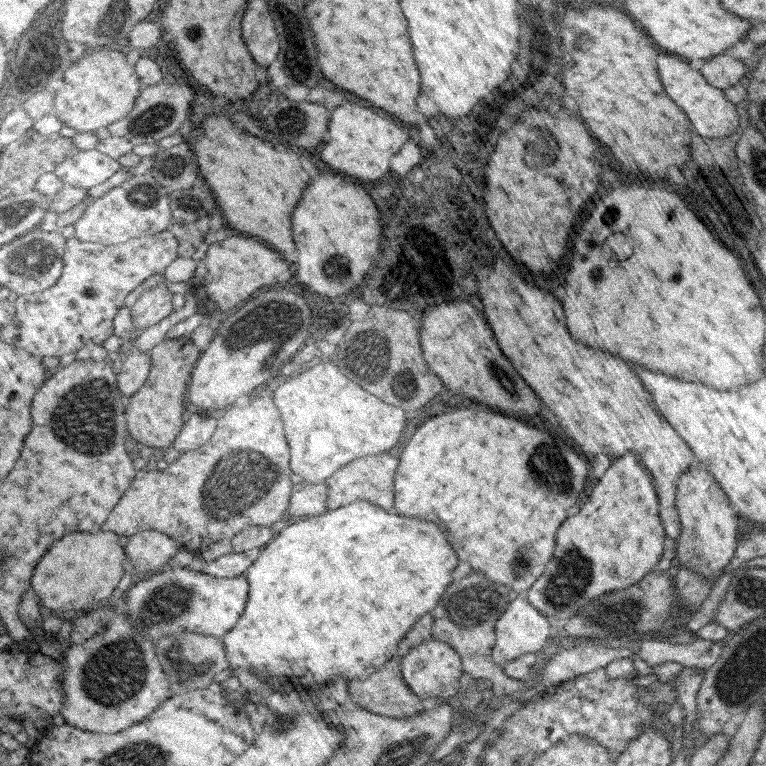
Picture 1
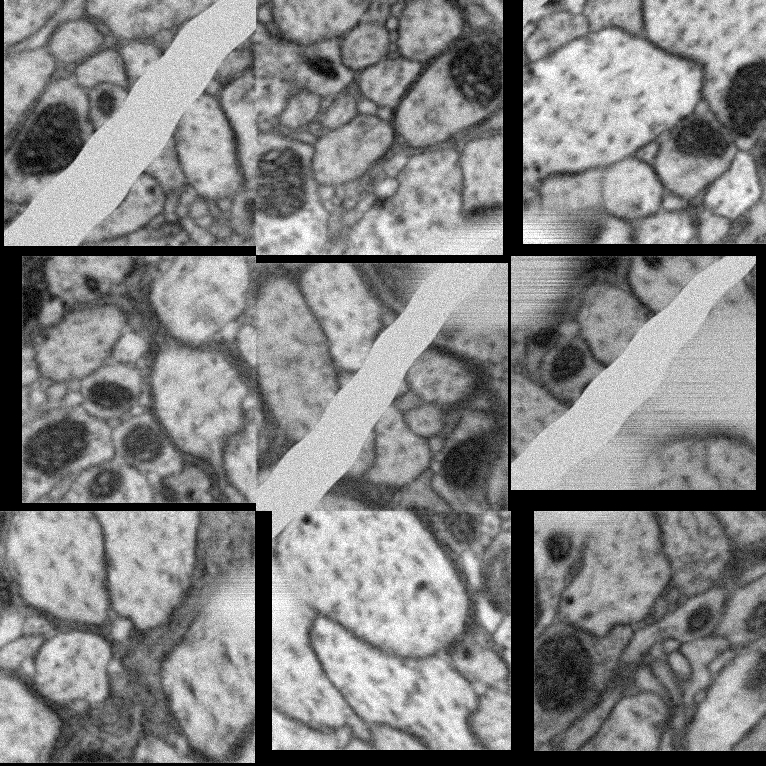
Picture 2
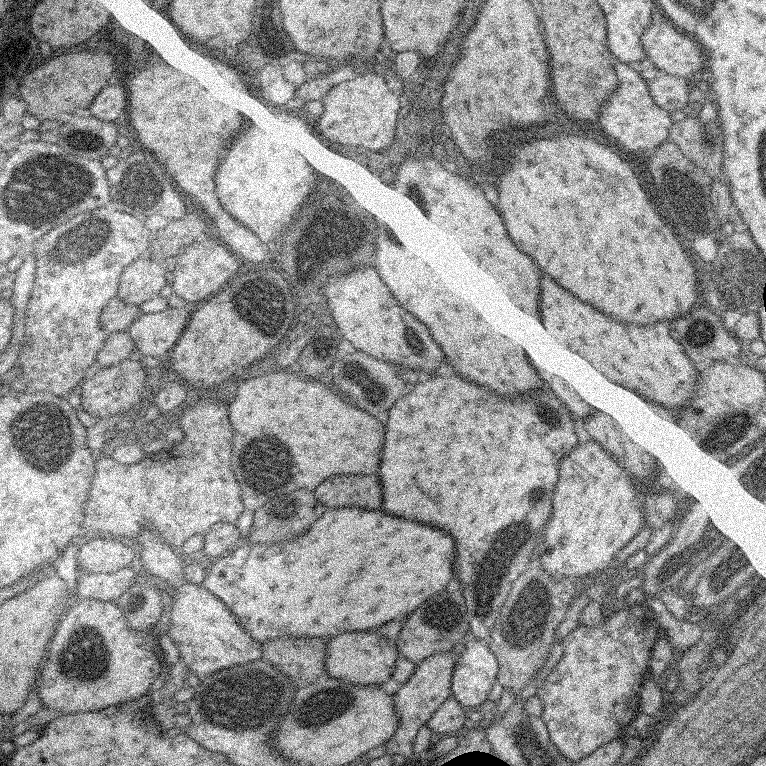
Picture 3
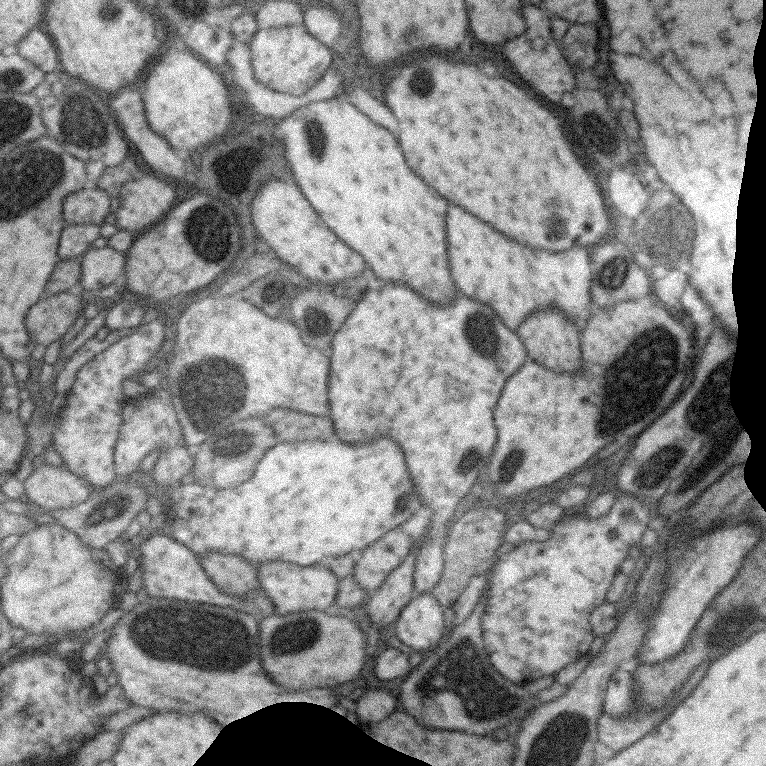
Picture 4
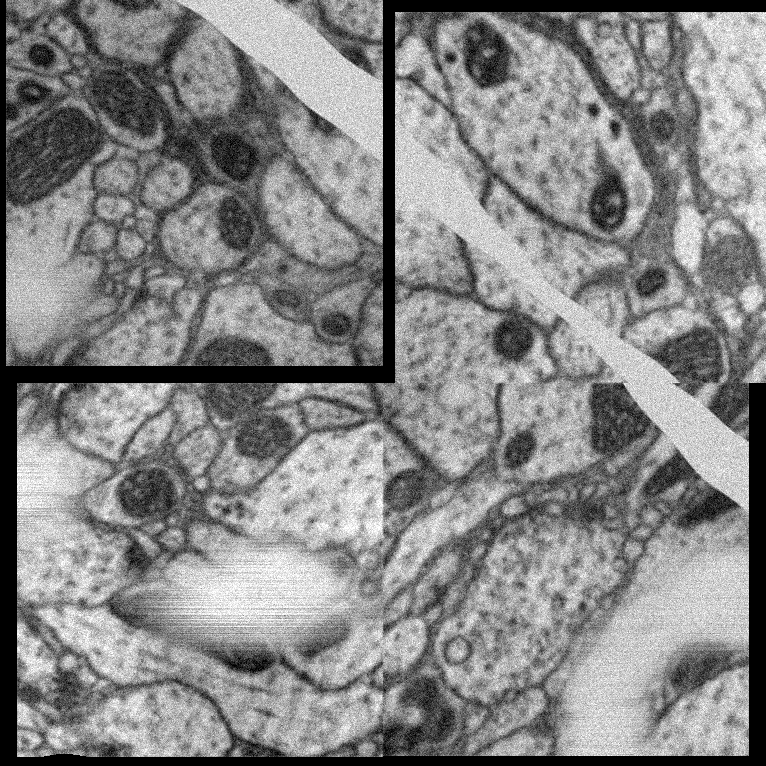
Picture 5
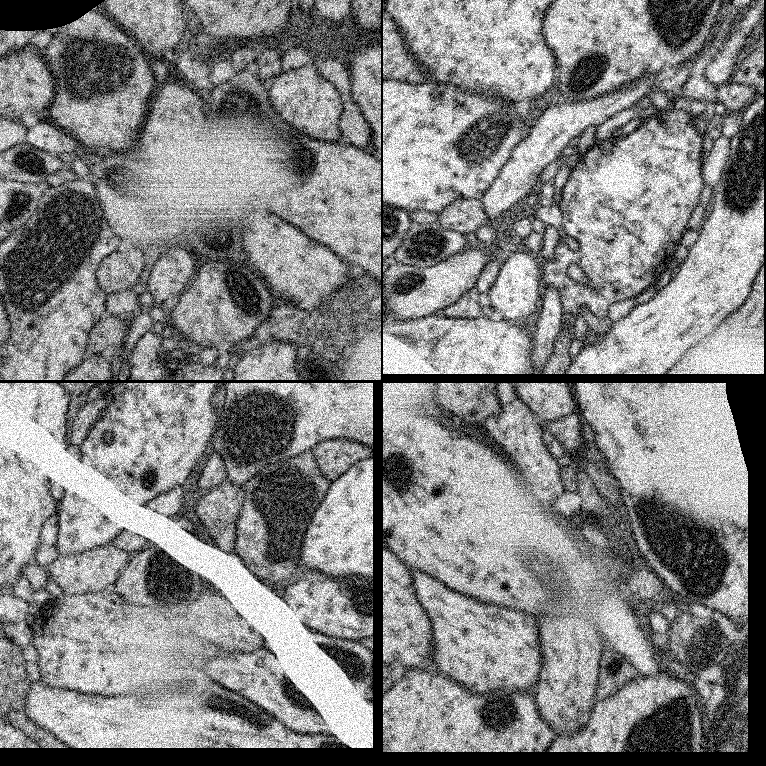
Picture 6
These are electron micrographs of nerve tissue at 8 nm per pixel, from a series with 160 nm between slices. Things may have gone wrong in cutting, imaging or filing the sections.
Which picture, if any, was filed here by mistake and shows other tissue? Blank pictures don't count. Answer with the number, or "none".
none

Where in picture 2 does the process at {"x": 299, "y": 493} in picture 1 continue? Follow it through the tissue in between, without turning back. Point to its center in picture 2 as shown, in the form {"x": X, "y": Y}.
{"x": 551, "y": 34}

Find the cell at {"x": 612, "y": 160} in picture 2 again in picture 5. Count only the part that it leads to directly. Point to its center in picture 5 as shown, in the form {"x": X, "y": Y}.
{"x": 372, "y": 485}

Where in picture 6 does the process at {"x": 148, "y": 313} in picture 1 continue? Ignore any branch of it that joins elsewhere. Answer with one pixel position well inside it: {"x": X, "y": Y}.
{"x": 123, "y": 271}

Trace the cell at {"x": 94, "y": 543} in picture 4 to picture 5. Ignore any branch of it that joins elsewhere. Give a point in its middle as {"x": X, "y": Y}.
{"x": 146, "y": 492}

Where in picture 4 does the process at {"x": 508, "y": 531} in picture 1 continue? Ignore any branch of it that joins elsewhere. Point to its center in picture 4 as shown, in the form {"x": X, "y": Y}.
{"x": 403, "y": 369}

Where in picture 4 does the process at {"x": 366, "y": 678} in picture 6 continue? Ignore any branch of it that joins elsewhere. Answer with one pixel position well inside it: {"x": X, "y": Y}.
{"x": 170, "y": 571}

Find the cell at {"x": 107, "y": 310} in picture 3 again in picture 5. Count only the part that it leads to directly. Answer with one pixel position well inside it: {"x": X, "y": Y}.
{"x": 112, "y": 209}

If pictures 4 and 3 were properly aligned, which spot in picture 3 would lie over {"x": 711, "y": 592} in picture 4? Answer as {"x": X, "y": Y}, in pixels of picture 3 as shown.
{"x": 763, "y": 666}

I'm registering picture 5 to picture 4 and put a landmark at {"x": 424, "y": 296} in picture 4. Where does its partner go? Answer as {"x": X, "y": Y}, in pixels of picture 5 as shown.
{"x": 454, "y": 322}

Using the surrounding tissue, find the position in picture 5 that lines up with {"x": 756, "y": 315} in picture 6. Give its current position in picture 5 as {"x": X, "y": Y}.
{"x": 657, "y": 705}

